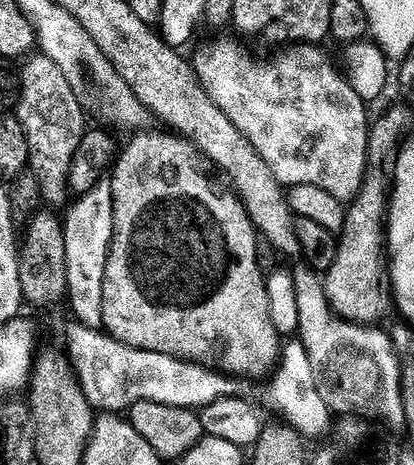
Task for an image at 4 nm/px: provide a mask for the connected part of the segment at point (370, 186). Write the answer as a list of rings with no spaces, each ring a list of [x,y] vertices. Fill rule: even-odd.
[[[384,151],[367,152],[366,170],[360,192],[347,204],[344,227],[337,242],[337,255],[323,280],[329,305],[351,323],[376,325],[388,315],[394,299],[386,282],[386,224],[390,202],[390,155]]]

